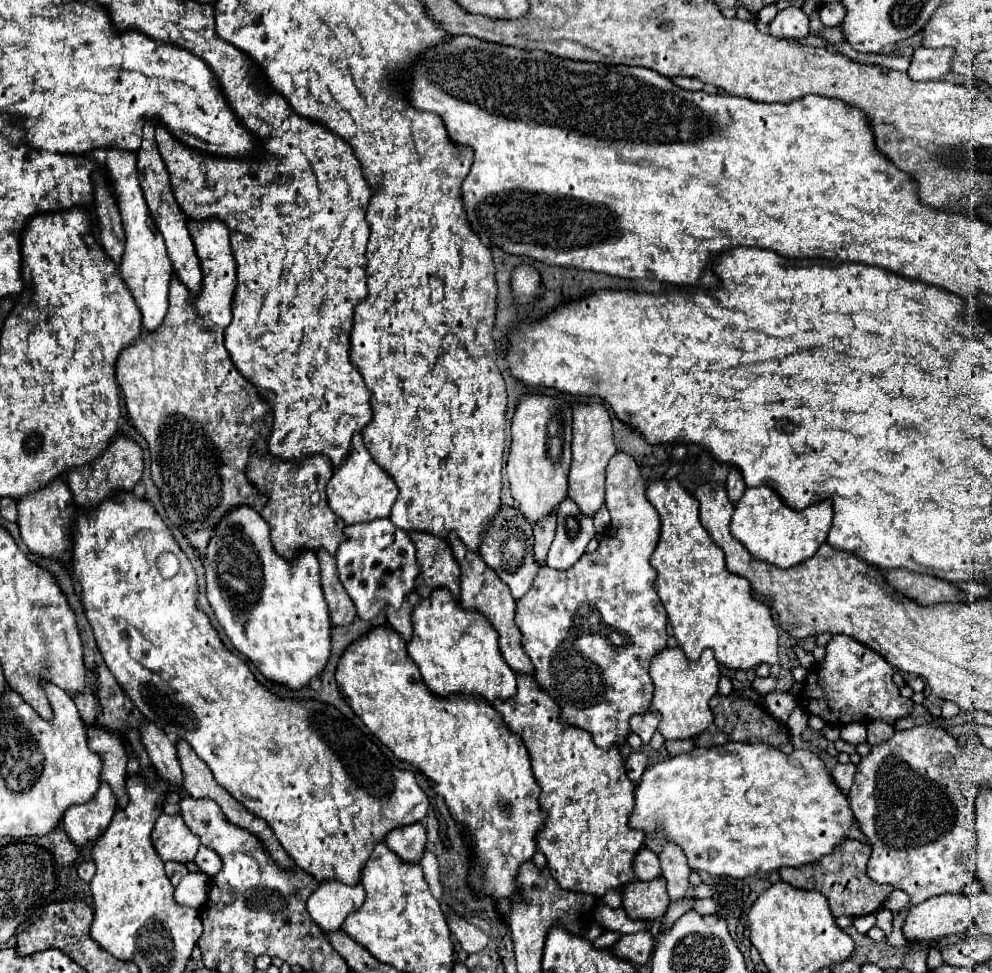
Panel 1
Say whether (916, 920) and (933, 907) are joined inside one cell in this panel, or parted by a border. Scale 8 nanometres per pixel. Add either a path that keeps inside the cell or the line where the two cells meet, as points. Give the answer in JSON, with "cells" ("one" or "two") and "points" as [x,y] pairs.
{"cells":"one","points":[[925,912]]}

